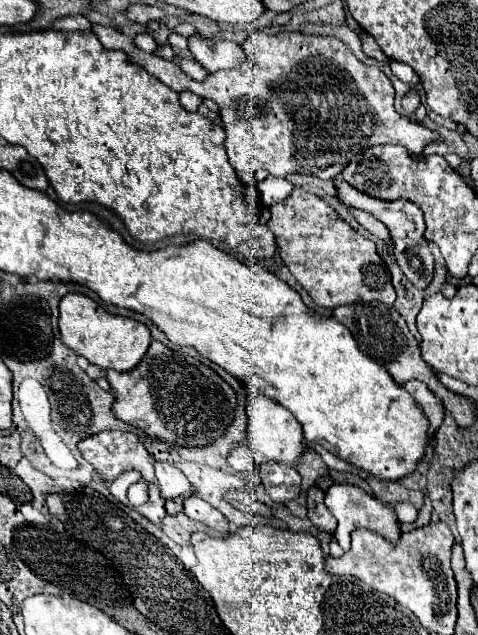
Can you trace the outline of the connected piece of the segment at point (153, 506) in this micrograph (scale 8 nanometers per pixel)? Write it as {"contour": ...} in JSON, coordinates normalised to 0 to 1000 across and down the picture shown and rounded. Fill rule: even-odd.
{"contour":[[[314,764],[314,786],[305,795],[297,798],[276,798],[285,802],[293,811],[301,811],[310,820],[318,820],[322,827],[335,827],[339,817],[347,814],[347,802],[343,802],[343,786],[335,783],[335,770],[331,764]]]}

